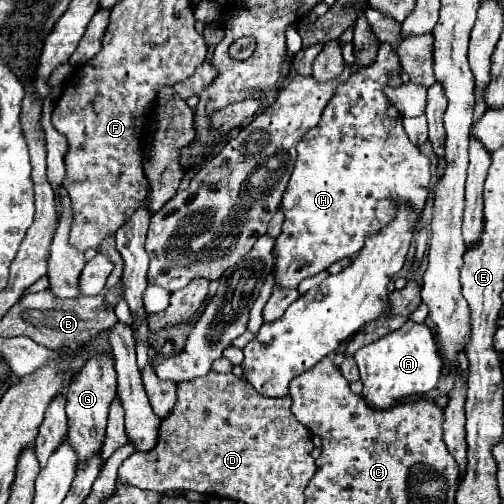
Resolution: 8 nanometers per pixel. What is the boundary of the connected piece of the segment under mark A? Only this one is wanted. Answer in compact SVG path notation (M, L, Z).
M406 321L398 331L374 341L354 355L362 381L362 399L374 409L390 409L410 395L428 393L436 387L442 375L442 359L438 355L438 345L424 323Z

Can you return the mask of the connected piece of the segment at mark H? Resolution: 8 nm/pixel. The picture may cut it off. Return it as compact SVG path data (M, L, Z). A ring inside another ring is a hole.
M382 43L376 63L358 69L350 79L336 87L336 93L328 101L320 123L298 143L298 159L288 181L288 189L282 197L284 227L274 247L276 285L296 287L302 279L328 269L334 261L354 257L368 237L376 235L394 219L396 203L408 203L416 211L424 209L430 183L430 161L414 143L410 143L408 135L404 133L400 113L388 103L382 91L388 85L388 73L398 69L400 59L396 51L388 43Z

